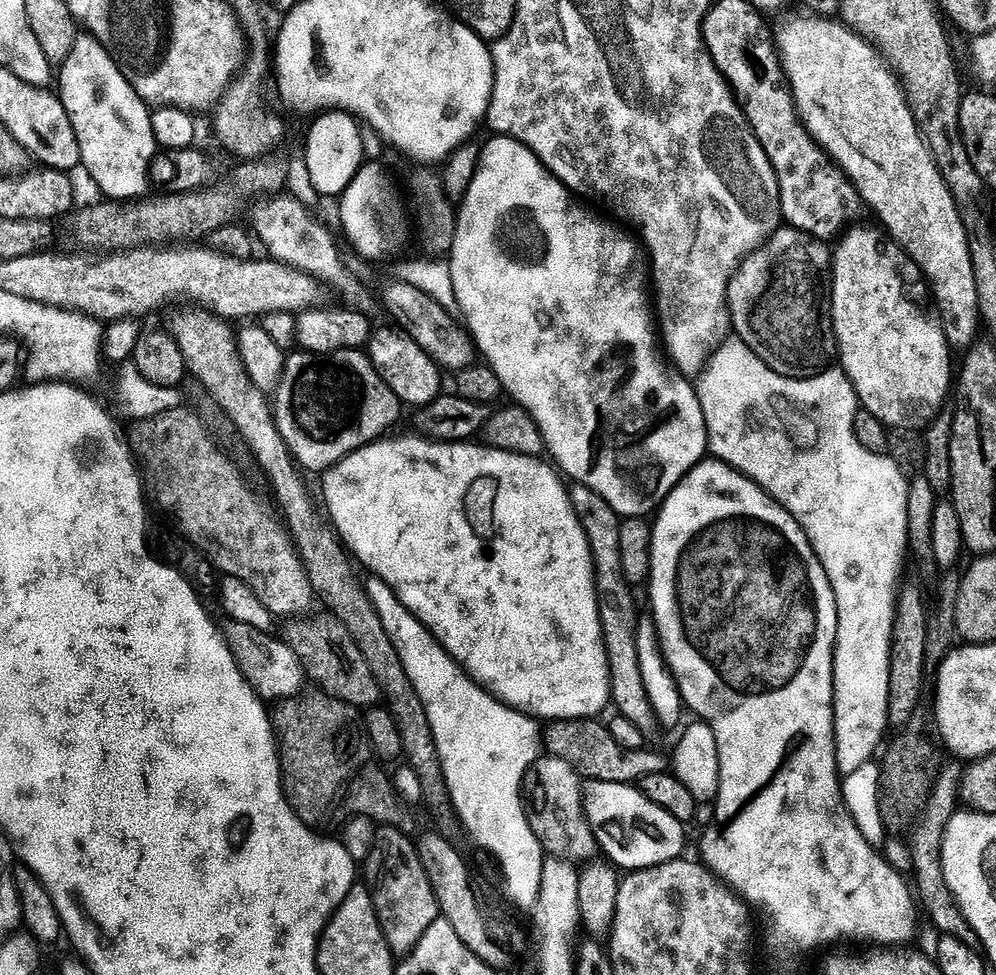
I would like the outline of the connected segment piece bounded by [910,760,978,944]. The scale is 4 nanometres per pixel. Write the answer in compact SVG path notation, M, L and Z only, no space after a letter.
M956 761L958 762L948 763L943 768L939 778L937 775L937 778L933 781L924 809L922 809L911 829L912 866L917 884L915 884L916 892L921 907L923 909L926 907L933 924L939 929L938 932L945 936L956 936L964 943L974 944L978 942L977 935L974 934L973 928L966 922L960 908L957 906L952 891L946 884L945 870L941 864L945 832L960 806L960 784L966 767L963 761Z

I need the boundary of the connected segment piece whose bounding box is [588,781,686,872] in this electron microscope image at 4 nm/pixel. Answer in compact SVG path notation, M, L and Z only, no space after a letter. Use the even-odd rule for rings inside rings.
M591 781L588 788L594 792L608 792L608 788L617 788L616 796L620 796L620 800L628 800L628 804L620 804L620 816L612 816L612 820L608 820L608 812L588 812L588 819L601 851L606 849L608 844L612 844L612 832L604 832L604 824L620 824L620 828L628 828L628 824L632 824L632 828L645 828L646 823L653 823L654 836L644 836L644 840L636 840L636 836L624 836L624 840L620 840L620 844L628 844L628 860L632 860L632 864L624 865L624 860L619 860L616 864L619 869L629 872L654 868L667 863L668 860L677 860L683 855L682 850L686 844L685 825L666 809L649 800L639 787L631 784Z

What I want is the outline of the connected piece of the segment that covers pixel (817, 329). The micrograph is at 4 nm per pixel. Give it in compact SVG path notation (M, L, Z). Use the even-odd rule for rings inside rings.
M784 226L745 256L728 287L733 333L778 374L805 380L833 363L837 355L832 325L832 252L823 239Z

